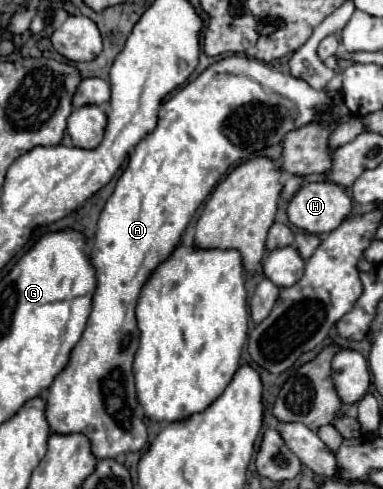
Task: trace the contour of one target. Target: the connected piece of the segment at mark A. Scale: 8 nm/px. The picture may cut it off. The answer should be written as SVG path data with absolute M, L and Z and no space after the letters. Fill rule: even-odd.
M234 55L210 65L194 81L180 87L174 97L162 103L158 125L134 147L128 167L124 169L114 193L100 213L96 241L90 253L98 277L92 313L80 341L70 353L66 367L56 375L46 393L46 421L52 433L84 433L90 437L92 451L98 459L114 459L118 455L136 453L146 447L148 433L142 421L144 413L136 399L132 375L132 361L138 351L140 333L134 319L134 307L142 285L146 283L152 269L178 245L188 221L196 213L198 205L210 195L220 177L224 177L228 169L240 161L260 153L264 147L280 143L288 131L316 121L316 107L324 105L326 101L326 91L316 91L306 81L273 70L269 64L260 60Z

